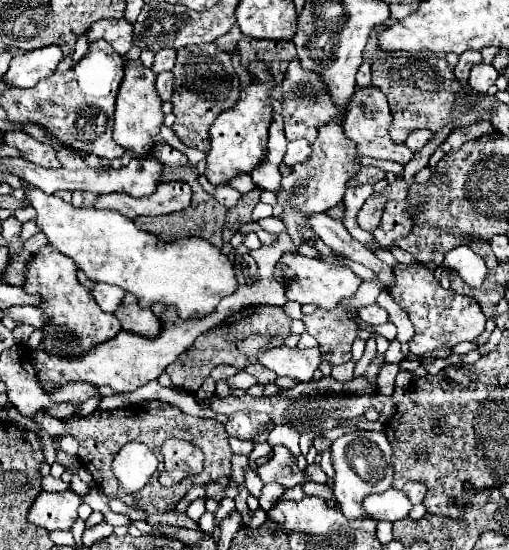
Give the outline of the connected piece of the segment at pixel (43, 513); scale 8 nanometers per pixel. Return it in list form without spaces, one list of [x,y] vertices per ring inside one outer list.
[[[42,491],[30,509],[30,523],[36,527],[44,527],[48,531],[54,529],[70,529],[72,523],[78,519],[76,509],[80,507],[82,497],[74,491],[64,493],[48,493]]]

